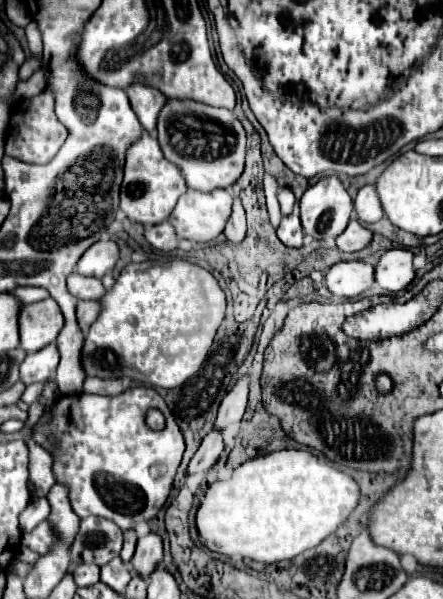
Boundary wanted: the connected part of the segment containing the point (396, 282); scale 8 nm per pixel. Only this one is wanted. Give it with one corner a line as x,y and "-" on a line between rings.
405,248
387,250
375,266
375,284
385,292
403,290
415,278
411,260
413,260
411,250

